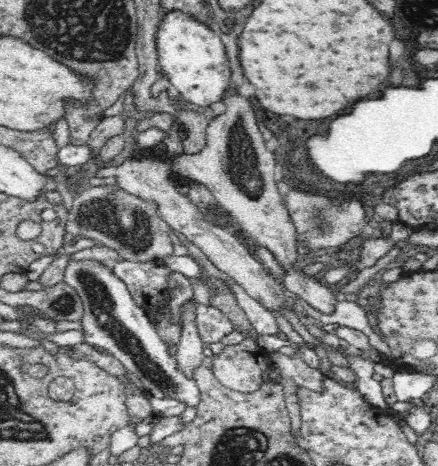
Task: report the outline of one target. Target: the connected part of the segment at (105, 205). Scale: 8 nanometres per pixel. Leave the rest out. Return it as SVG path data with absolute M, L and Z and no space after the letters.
M117 178L116 186L94 186L74 196L59 249L74 245L81 238L93 239L115 249L121 259L160 263L160 259L173 254L170 232L170 226L160 215L160 205L154 199L144 199L126 191Z

